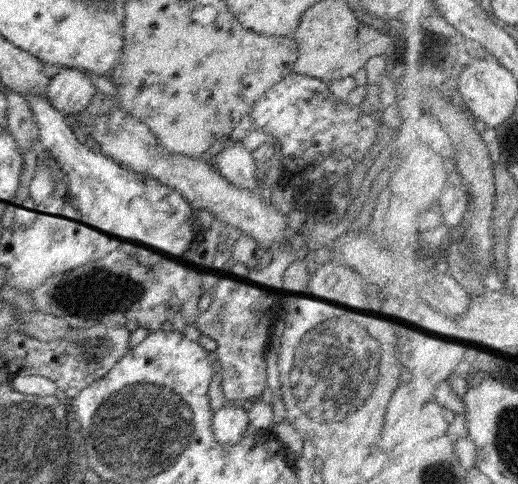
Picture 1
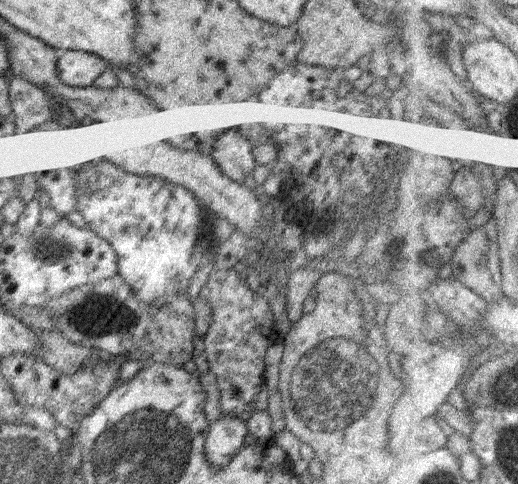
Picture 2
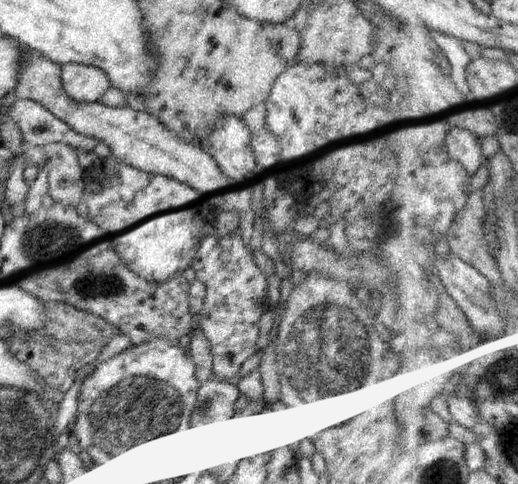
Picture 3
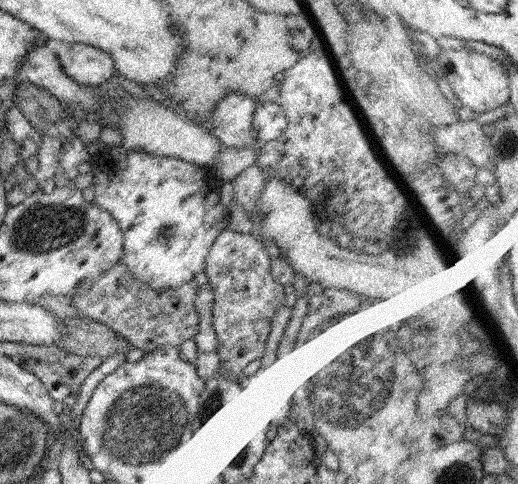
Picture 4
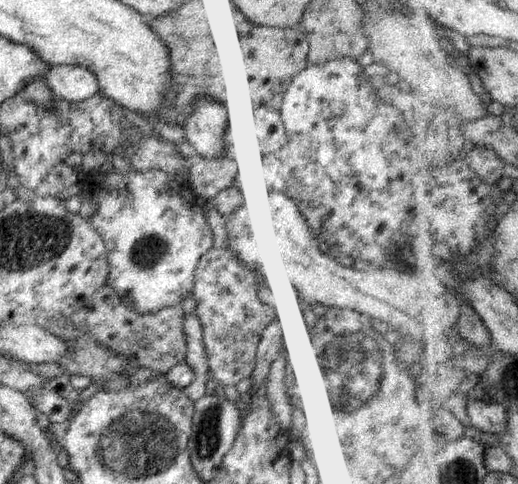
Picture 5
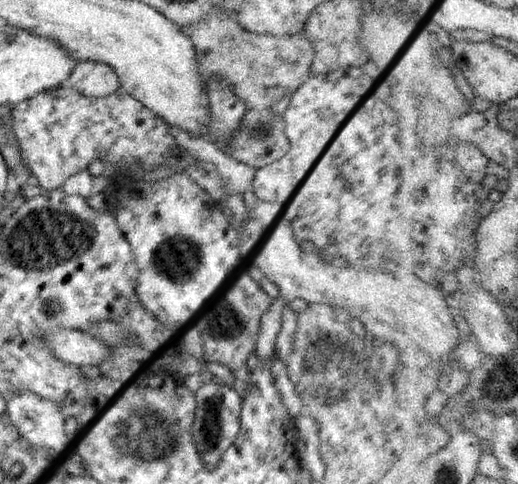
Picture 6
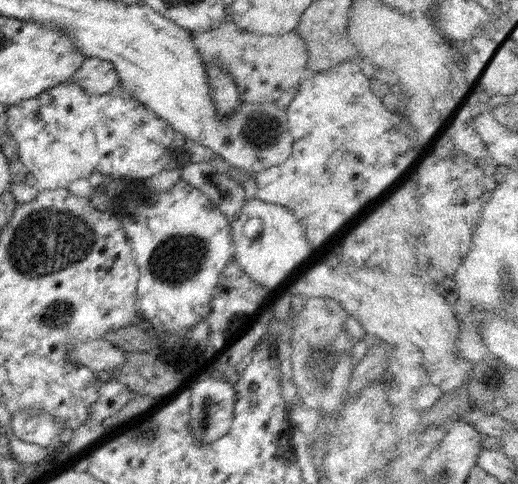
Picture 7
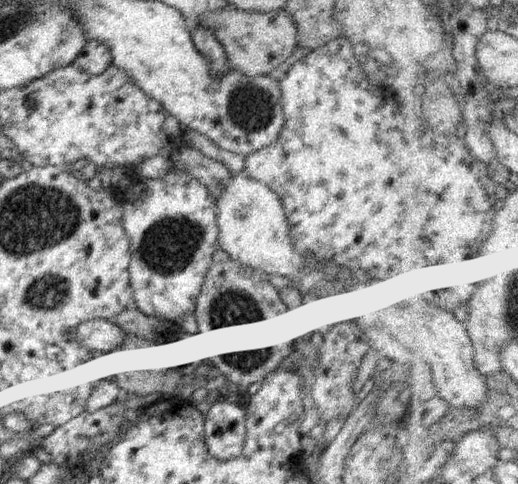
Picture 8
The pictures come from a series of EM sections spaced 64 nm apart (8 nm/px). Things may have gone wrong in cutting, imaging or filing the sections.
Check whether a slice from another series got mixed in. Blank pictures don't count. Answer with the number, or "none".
none

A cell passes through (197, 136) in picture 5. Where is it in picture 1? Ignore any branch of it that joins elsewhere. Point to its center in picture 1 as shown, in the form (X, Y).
(234, 163)

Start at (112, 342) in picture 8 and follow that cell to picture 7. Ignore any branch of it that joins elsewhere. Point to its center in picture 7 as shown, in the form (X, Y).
(97, 355)

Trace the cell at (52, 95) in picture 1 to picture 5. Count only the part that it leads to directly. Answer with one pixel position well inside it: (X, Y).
(74, 85)

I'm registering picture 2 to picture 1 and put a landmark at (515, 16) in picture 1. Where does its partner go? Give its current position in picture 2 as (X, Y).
(516, 0)

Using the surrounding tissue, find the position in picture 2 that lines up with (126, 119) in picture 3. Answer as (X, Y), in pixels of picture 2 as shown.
(125, 102)

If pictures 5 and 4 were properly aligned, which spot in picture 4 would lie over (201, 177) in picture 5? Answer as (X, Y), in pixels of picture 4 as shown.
(223, 160)

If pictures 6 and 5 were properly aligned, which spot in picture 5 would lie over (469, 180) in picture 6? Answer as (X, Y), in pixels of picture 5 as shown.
(485, 182)

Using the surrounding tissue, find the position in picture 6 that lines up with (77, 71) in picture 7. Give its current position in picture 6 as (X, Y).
(78, 71)

